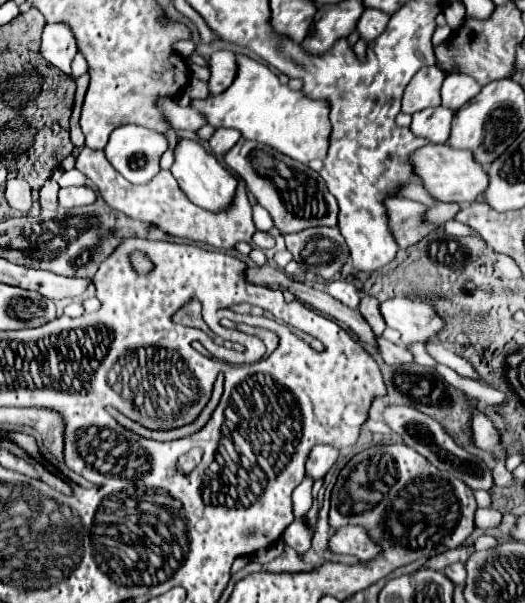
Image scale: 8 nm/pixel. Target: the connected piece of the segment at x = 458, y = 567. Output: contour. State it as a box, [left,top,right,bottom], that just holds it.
[443,563,467,587]

